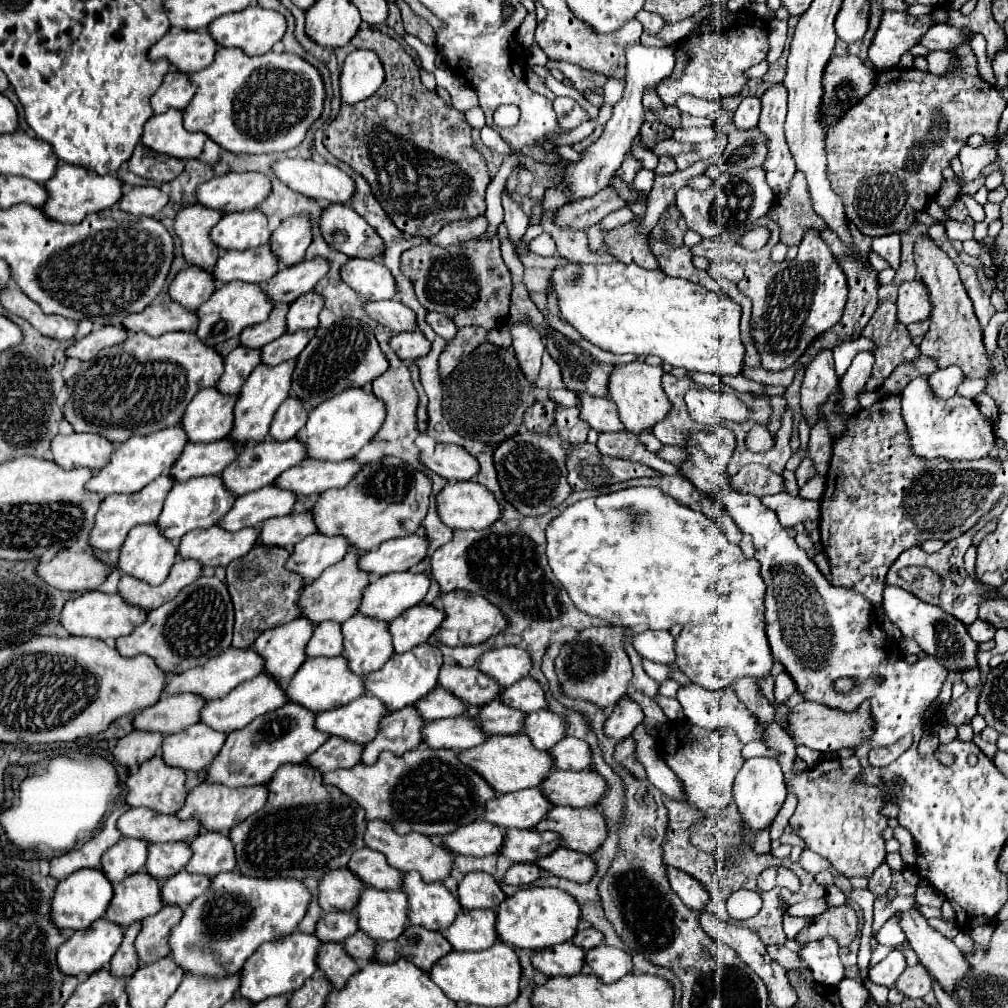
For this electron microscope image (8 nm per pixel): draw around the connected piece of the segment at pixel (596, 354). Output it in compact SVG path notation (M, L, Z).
M586 340L572 341L575 345L586 349L591 356L598 362L610 363L612 365L622 365L633 362L637 359L634 354L615 355L608 351L604 351L597 346L594 346Z

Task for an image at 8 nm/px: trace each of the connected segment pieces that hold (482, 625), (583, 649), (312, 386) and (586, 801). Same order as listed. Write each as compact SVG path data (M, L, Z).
M454 590L454 592L448 592L448 594L440 594L432 602L432 606L446 614L444 622L436 628L434 636L436 636L438 642L452 646L452 648L454 646L474 646L474 644L486 642L490 636L504 630L504 626L508 624L506 618L500 614L500 610L496 610L496 606L492 606L484 596L472 594L472 592L466 592L466 590Z
M600 626L582 630L572 642L564 644L554 662L554 672L558 676L562 692L570 698L592 702L602 710L614 706L620 698L624 698L630 688L632 666L622 648L622 640L624 636L620 628Z
M340 320L330 328L318 328L308 342L308 346L296 358L296 368L292 374L290 394L296 396L306 410L316 408L320 402L332 398L346 388L362 388L374 378L388 370L388 360L378 348L374 332L368 324L354 320Z
M554 770L542 780L540 790L556 806L592 808L596 806L596 798L604 794L606 782L604 778L592 774L592 770L584 772Z

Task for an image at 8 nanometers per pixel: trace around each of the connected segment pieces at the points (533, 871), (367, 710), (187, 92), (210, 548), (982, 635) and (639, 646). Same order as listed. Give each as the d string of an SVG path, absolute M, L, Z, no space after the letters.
M512 864L506 872L504 872L504 882L512 884L512 886L526 886L530 882L534 882L536 878L540 878L540 868L534 864Z
M360 696L346 706L316 714L314 728L326 732L328 736L366 744L376 736L382 714L388 714L382 702L376 702L376 698L372 696Z
M170 70L164 76L160 88L152 94L150 106L154 114L164 114L168 108L184 110L184 106L188 106L192 100L192 94L196 94L196 90L192 90L190 78L186 74L176 74L176 70Z
M220 526L194 530L182 536L178 556L198 560L202 566L228 566L256 544L256 532L258 530L238 530L236 534L228 534L220 530Z
M976 620L974 624L968 626L968 634L974 642L986 642L986 640L992 640L996 630L992 630L992 626L988 626L988 622L982 622L982 620Z
M646 630L632 636L632 646L636 652L652 662L668 664L674 662L674 638L668 630Z

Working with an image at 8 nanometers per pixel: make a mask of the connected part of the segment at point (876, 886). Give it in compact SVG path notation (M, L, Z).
M883 862L868 881L868 889L875 895L885 894L892 883L892 872Z

